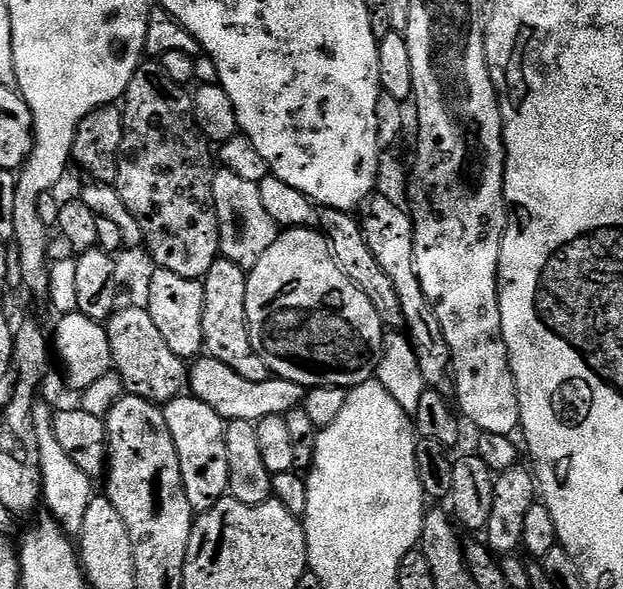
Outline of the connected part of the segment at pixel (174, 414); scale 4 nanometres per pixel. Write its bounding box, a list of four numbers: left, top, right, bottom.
[163,395,230,514]

